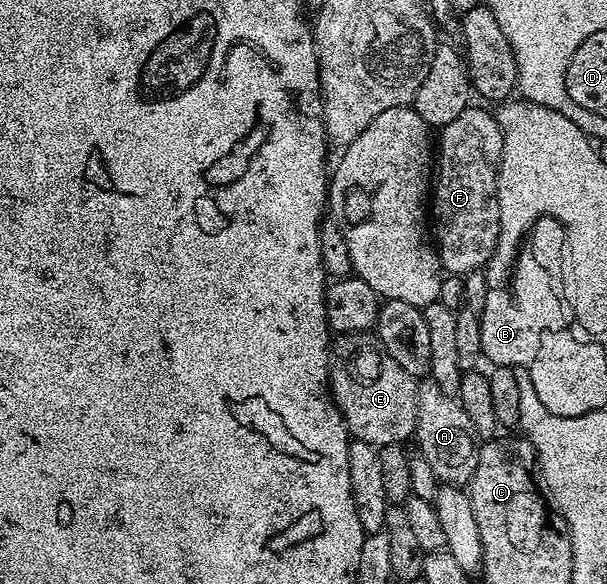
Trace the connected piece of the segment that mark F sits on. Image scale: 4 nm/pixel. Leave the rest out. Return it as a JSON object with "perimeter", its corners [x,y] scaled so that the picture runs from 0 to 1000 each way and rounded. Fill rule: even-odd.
{"perimeter":[[[771,182],[720,231],[720,305],[707,368],[720,418],[725,459],[736,471],[766,474],[801,459],[822,404],[822,346],[815,296],[829,253],[829,229],[814,195]]]}

